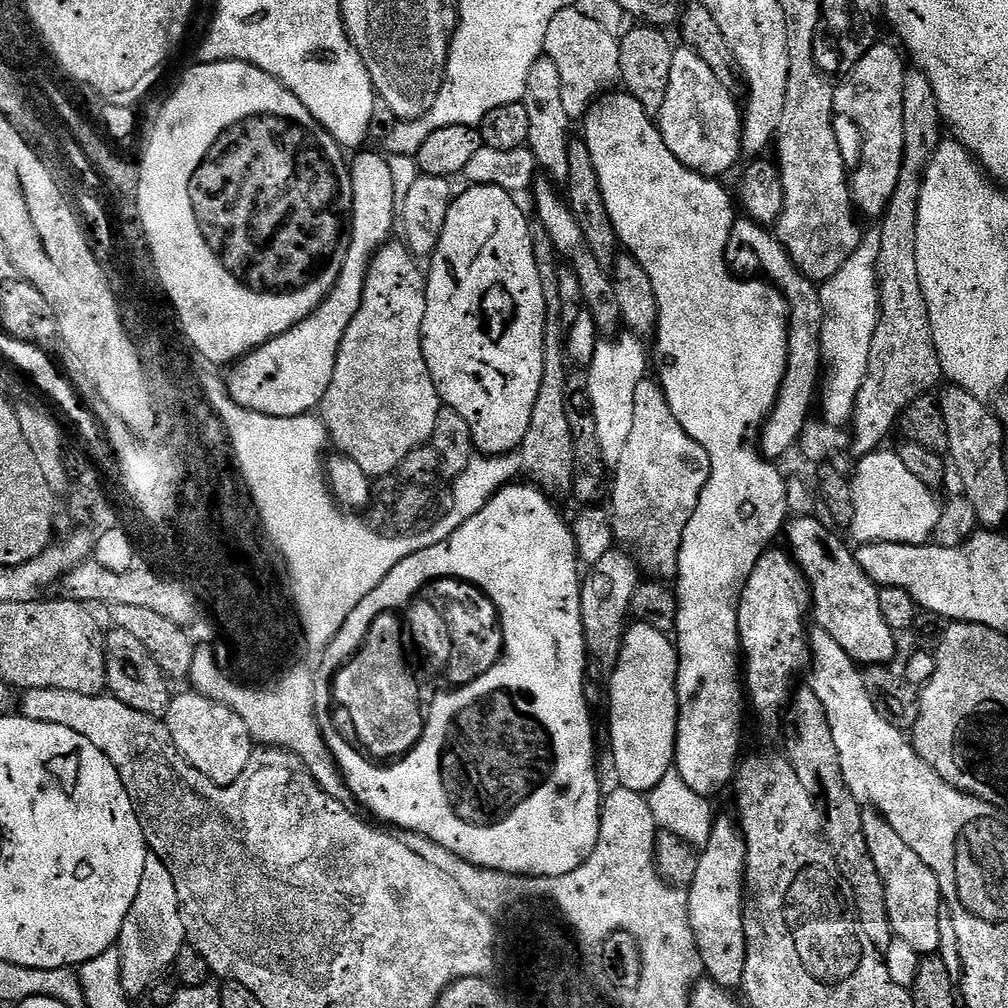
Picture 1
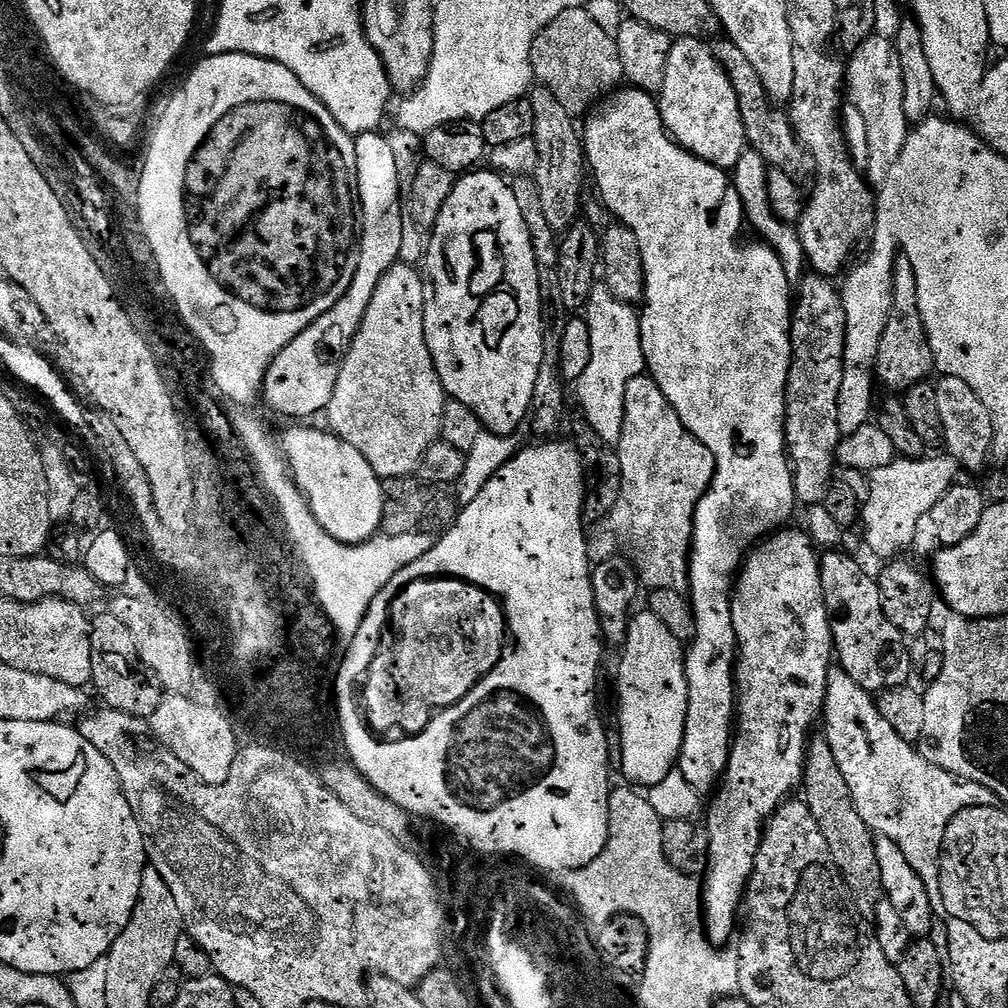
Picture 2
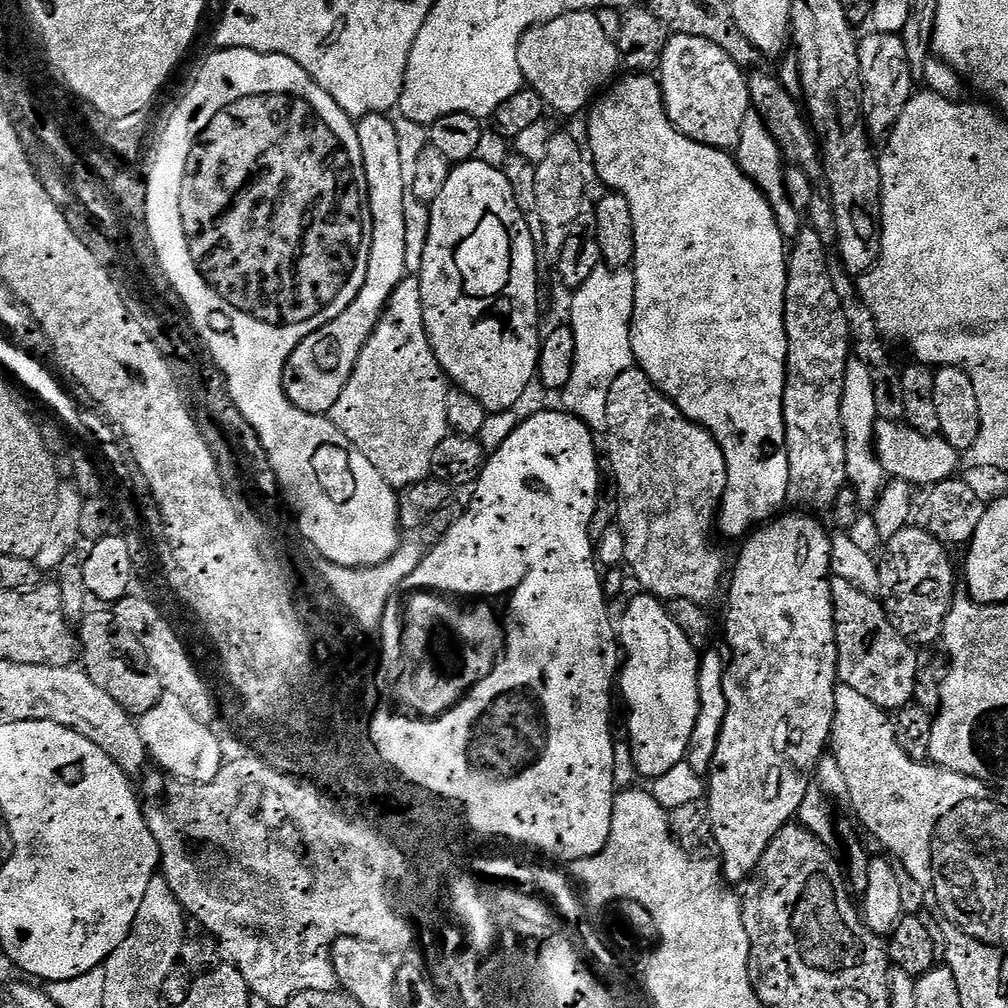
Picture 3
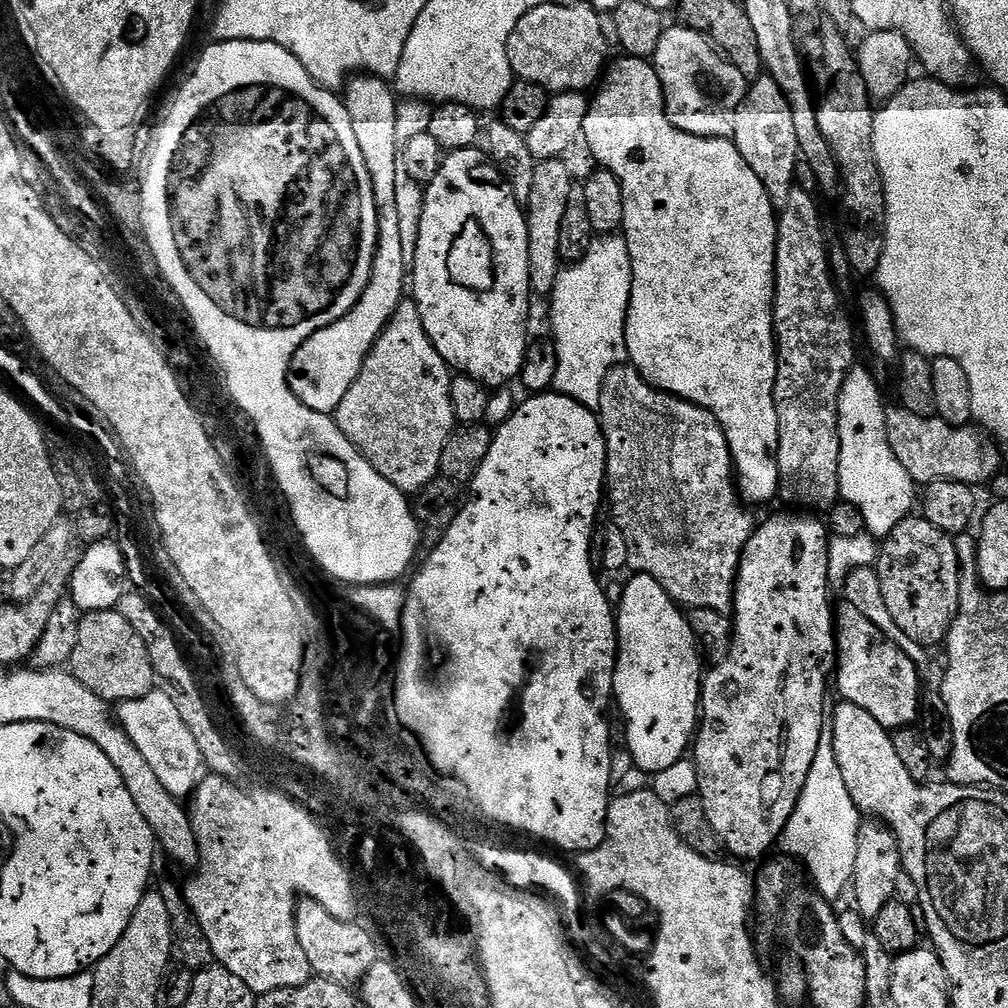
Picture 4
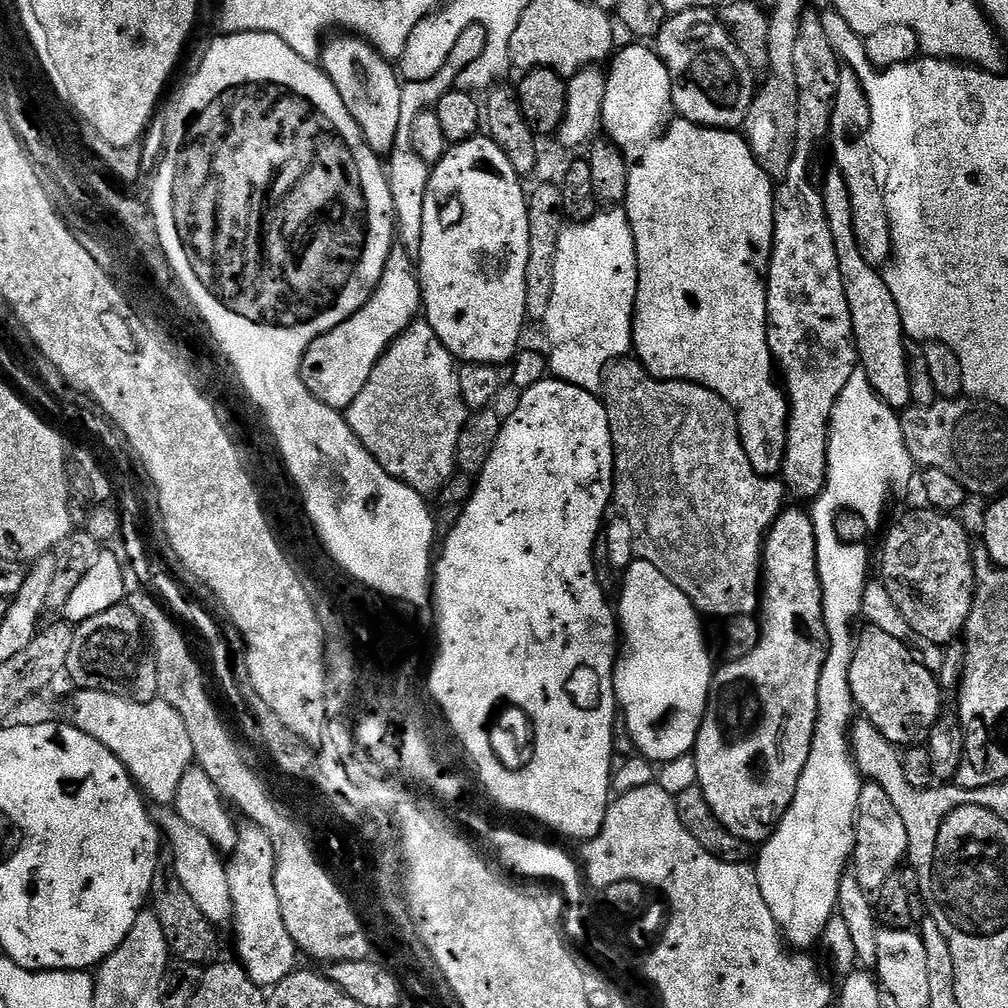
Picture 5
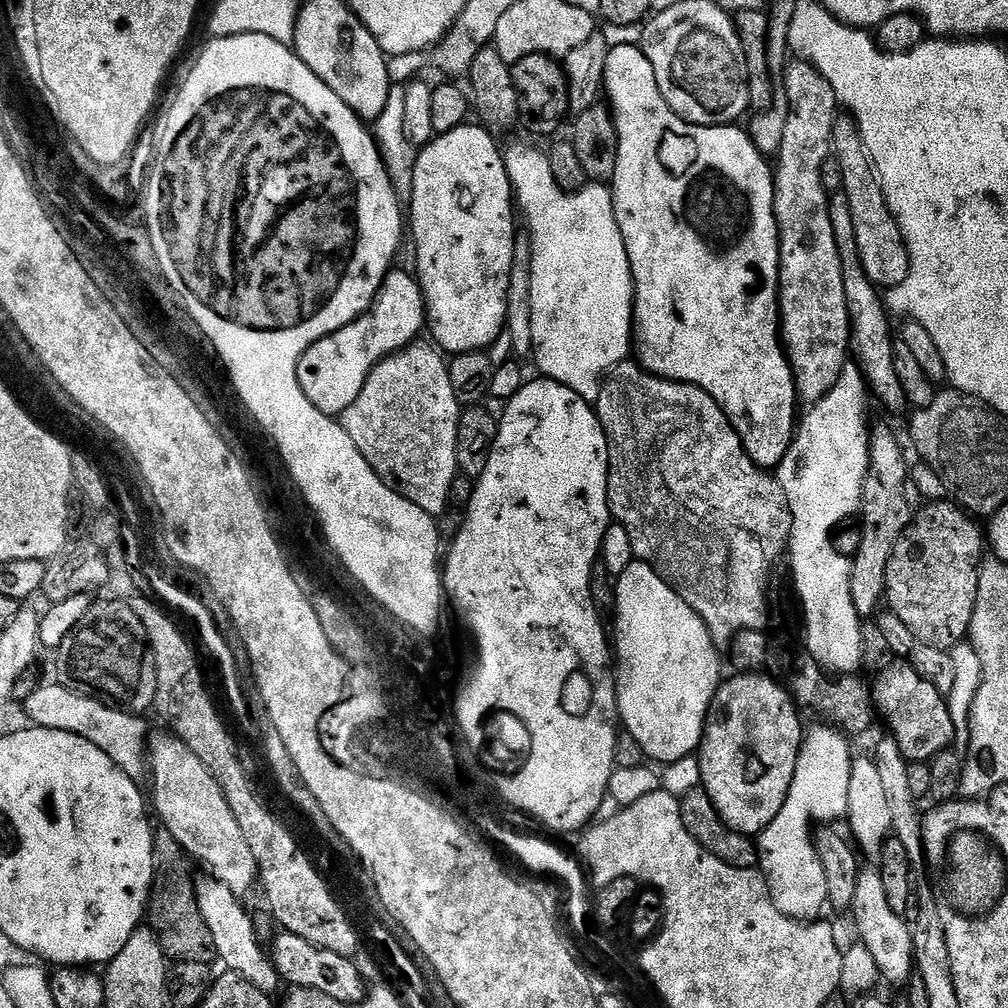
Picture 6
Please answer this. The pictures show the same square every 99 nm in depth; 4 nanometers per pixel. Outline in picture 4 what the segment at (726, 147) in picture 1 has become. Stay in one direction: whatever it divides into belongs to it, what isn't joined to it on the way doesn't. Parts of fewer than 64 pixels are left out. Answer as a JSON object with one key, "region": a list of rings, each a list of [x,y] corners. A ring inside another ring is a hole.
{"region":[[[683,26],[675,27],[665,27],[654,57],[654,67],[664,91],[664,109],[668,111],[670,122],[686,134],[713,136],[719,140],[731,137],[734,130],[735,112],[739,104],[743,102],[746,91],[744,75],[721,55],[708,37]]]}

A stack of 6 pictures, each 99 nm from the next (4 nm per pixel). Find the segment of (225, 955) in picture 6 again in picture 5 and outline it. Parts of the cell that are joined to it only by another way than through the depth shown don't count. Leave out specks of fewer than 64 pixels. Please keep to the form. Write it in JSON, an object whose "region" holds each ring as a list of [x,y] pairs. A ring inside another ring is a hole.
{"region":[[[157,807],[154,812],[154,823],[166,841],[167,851],[168,848],[172,851],[170,859],[172,868],[176,871],[175,880],[182,882],[182,887],[190,893],[190,898],[194,898],[198,910],[202,910],[204,917],[213,926],[221,926],[220,924],[224,923],[227,925],[232,918],[232,899],[228,872],[221,853],[212,847],[210,838],[206,838],[200,830],[194,830],[194,826],[183,821],[171,807]]]}

